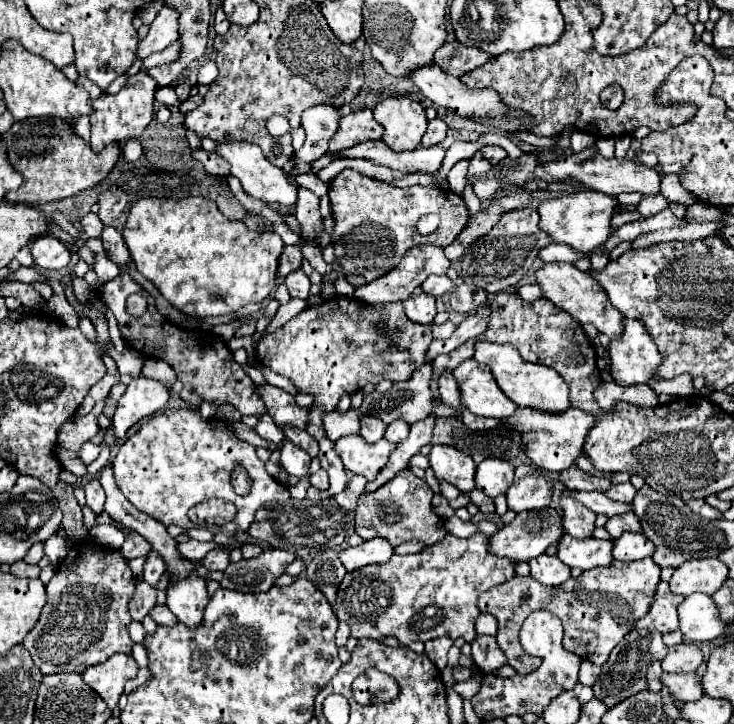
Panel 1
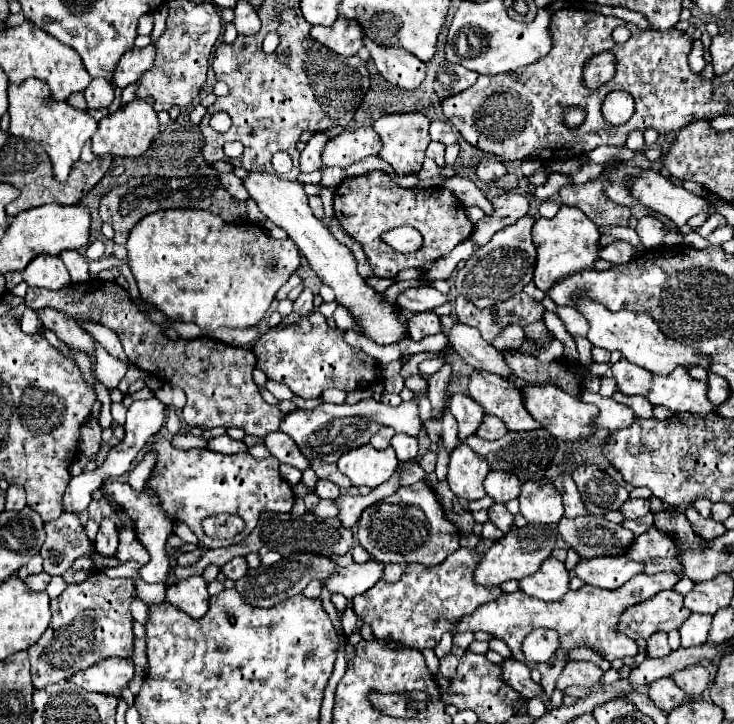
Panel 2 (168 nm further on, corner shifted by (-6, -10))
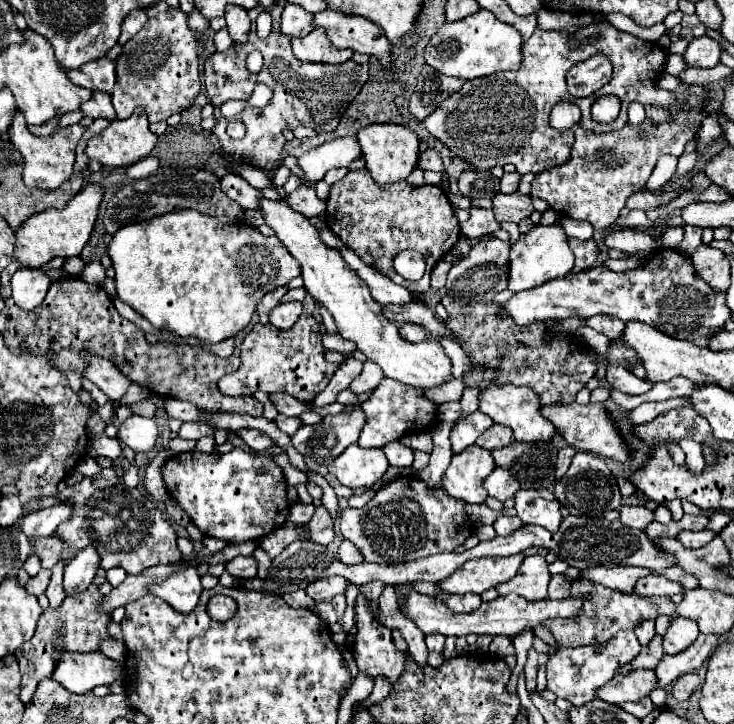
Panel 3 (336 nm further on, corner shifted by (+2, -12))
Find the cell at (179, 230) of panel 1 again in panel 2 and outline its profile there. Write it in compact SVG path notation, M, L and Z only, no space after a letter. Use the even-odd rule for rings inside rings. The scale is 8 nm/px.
M208 210L148 214L132 228L126 250L140 296L170 320L194 322L202 330L258 324L280 286L300 266L300 250L292 240L276 240L252 222L224 222Z

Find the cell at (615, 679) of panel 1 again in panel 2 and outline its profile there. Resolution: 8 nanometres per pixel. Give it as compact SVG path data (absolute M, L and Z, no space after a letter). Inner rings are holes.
M664 632L652 634L648 638L648 654L650 658L664 658L670 654L670 646L668 646L668 638Z

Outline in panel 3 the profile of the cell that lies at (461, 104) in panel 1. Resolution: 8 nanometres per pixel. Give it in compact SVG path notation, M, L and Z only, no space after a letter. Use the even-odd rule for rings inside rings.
M328 8L314 14L312 26L322 28L332 46L376 56L384 68L390 68L390 42L382 28L370 20L364 20L362 16L344 16L342 12L332 12Z

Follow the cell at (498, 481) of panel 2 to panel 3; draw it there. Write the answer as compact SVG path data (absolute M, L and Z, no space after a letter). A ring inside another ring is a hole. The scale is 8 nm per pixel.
M496 468L486 480L484 480L484 488L488 490L490 496L498 498L500 502L504 502L506 498L514 498L514 494L520 490L520 484L516 484L514 476L504 470L504 468Z

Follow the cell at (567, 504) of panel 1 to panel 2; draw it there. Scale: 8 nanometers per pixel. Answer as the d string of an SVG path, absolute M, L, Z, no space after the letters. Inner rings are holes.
M562 474L552 480L554 486L560 490L562 500L564 500L564 516L566 518L578 518L578 516L588 516L588 510L580 498L580 492L572 480L572 476Z

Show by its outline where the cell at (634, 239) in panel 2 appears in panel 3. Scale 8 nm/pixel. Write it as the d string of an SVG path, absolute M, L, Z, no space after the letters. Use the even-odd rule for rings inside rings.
M562 218L562 228L568 236L574 236L574 238L592 238L592 232L594 232L590 224L574 218Z

